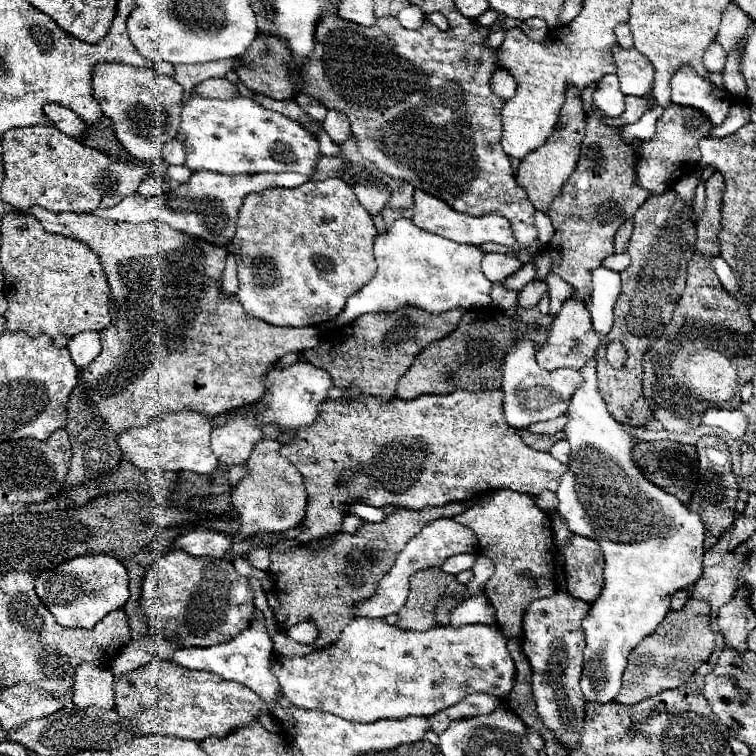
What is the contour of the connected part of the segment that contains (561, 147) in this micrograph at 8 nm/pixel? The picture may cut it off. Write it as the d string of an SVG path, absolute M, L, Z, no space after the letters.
M570 88L566 92L566 102L562 106L560 120L558 120L556 130L550 136L550 140L544 146L540 146L538 150L530 152L518 166L516 180L526 190L534 208L540 210L540 212L548 212L554 196L558 196L562 192L562 184L570 178L570 174L574 172L574 168L578 164L580 144L582 144L582 138L584 138L584 118L586 118L586 114L582 112L580 92L576 88Z

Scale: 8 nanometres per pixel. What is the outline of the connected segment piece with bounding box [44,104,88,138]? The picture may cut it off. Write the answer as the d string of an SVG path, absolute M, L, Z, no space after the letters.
M46 104L44 112L52 120L52 124L58 130L62 130L64 134L68 134L72 138L86 138L88 136L88 126L72 110L58 106L58 104Z

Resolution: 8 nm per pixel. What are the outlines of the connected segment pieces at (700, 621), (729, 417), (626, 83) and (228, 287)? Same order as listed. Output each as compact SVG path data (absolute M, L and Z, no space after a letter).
M690 598L680 612L668 612L666 618L662 620L662 624L630 652L628 666L626 666L624 676L622 676L622 690L616 698L616 702L620 702L620 704L638 704L646 698L658 696L664 690L678 688L678 686L686 684L686 680L696 672L696 668L702 662L706 662L710 658L712 652L714 652L714 632L710 628L710 606L708 606L706 600Z
M710 408L704 414L702 420L706 426L718 426L722 430L734 432L736 430L736 438L742 440L748 432L748 418L742 410L718 410L718 408Z
M614 46L614 60L624 94L646 96L652 90L652 64L636 48L624 50L622 46Z
M228 246L228 258L226 258L226 268L222 272L222 292L226 294L236 294L238 292L238 276L236 276L236 258L232 246Z

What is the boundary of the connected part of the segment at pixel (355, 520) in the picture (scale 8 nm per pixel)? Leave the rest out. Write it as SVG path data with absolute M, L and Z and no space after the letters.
M350 514L350 516L346 516L346 518L344 518L344 522L342 522L342 532L354 534L354 532L358 530L358 526L362 526L362 524L364 524L364 520L362 520L362 518L358 518L356 514Z

